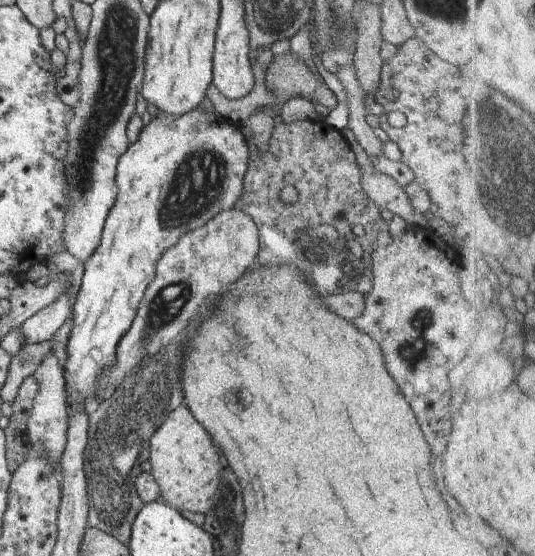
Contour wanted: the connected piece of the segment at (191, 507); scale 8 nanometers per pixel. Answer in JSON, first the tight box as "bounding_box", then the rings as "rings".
{"bounding_box":[150,405,220,514],"rings":[[[179,405],[150,439],[151,475],[159,484],[161,495],[178,511],[206,514],[214,504],[220,486],[220,454],[208,432],[198,424],[186,406]]]}

